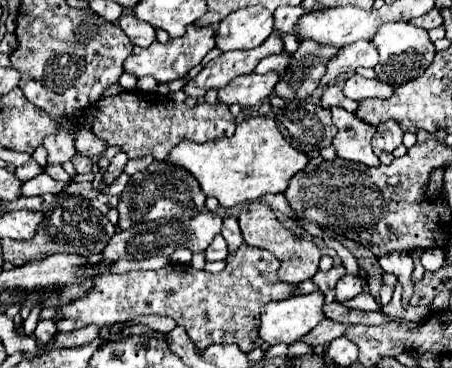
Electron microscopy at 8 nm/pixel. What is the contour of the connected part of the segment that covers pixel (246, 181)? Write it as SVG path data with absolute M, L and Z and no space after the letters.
M255 116L237 124L235 134L229 138L217 138L205 144L183 140L165 162L189 172L199 182L205 196L215 196L221 206L231 208L251 202L261 194L283 192L289 178L305 168L309 158L285 142L275 120Z

